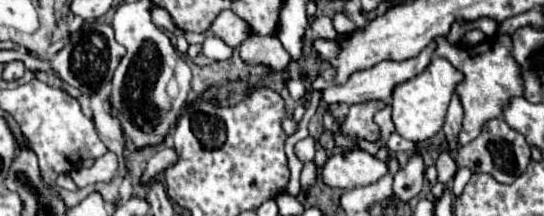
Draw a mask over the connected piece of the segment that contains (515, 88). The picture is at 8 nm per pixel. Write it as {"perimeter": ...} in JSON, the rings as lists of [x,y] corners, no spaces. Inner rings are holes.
{"perimeter":[[[493,35],[487,37],[483,43],[473,45],[473,47],[459,47],[451,45],[445,37],[437,37],[437,49],[435,55],[447,59],[457,71],[465,75],[463,83],[457,87],[457,95],[461,101],[465,101],[465,119],[463,119],[463,129],[459,133],[459,145],[465,145],[473,141],[483,125],[495,117],[501,117],[505,111],[505,105],[513,97],[523,95],[523,81],[521,81],[521,69],[517,69],[517,61],[513,61],[511,49],[511,35]]]}

